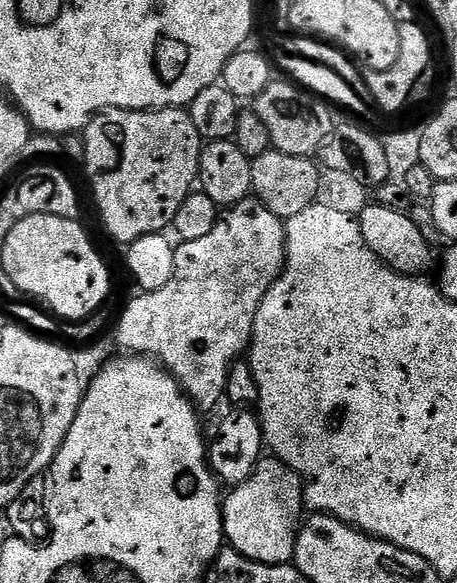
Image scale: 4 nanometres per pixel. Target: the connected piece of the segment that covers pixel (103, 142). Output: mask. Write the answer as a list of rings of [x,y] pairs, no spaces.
[[[111,109],[95,115],[86,124],[84,138],[84,154],[90,161],[99,202],[110,223],[110,230],[105,234],[121,245],[129,245],[145,235],[165,232],[198,177],[204,140],[196,125],[192,125],[189,110]]]

